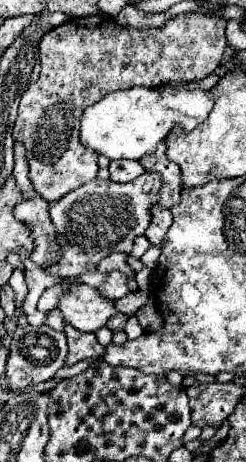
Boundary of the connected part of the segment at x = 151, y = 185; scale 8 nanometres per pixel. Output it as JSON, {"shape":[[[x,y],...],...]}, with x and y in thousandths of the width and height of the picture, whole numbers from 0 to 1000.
{"shape":[[[585,372],[545,394],[463,394],[382,385],[374,394],[268,420],[203,450],[203,476],[236,498],[228,524],[244,528],[244,563],[187,576],[179,589],[236,602],[309,602],[350,584],[390,584],[398,567],[455,545],[528,550],[553,511],[577,511],[610,485],[610,450],[642,433],[659,390],[634,372]]]}

